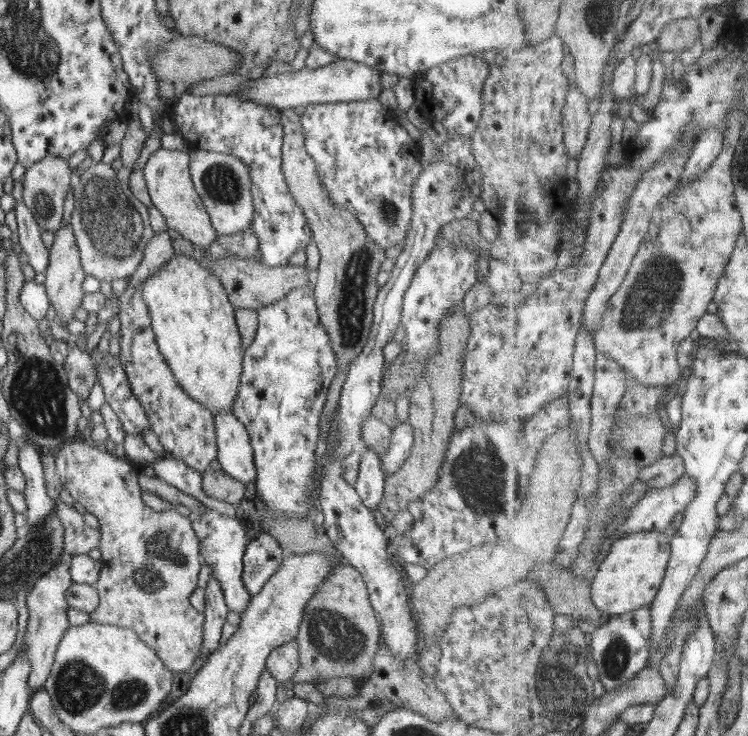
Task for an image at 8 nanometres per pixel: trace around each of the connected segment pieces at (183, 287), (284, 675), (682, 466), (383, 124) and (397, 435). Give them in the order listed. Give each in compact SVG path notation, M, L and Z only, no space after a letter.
M175 254L139 287L142 300L150 313L159 352L180 386L214 415L220 411L232 411L237 390L241 386L245 350L241 345L235 308L229 301L221 280L195 258Z
M295 640L290 641L271 650L265 666L275 678L276 684L290 682L293 674L299 669L298 643Z
M677 453L643 467L640 480L647 482L652 488L662 488L680 482L686 473L688 473L686 460Z
M377 99L357 102L312 103L301 117L306 151L316 163L320 184L331 202L356 217L366 234L381 248L404 244L412 217L412 189L425 167L421 148L394 114L384 110Z
M408 421L399 423L391 433L392 440L388 452L380 455L385 478L405 463L414 446L414 429Z

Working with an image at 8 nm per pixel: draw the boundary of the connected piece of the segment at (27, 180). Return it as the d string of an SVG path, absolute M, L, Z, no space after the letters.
M46 157L32 166L26 167L23 180L23 199L26 208L32 212L36 223L42 230L57 231L62 227L64 201L70 190L72 169L68 160L59 157Z

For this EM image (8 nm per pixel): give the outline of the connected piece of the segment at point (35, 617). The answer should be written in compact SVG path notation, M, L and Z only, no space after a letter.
M64 551L60 561L56 563L56 567L48 570L48 573L34 584L32 590L26 596L26 608L30 616L28 616L28 632L26 632L23 640L23 644L25 644L23 652L25 652L25 656L29 660L27 679L31 692L43 689L55 659L58 643L70 626L68 623L70 606L66 603L66 592L73 584L70 575L70 560L72 557Z

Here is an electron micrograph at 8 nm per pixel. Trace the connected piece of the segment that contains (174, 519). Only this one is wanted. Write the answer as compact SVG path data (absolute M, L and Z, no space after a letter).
M79 435L71 441L65 442L62 446L54 452L55 455L55 468L58 473L59 479L63 484L63 488L66 488L73 497L75 502L79 502L92 516L96 516L99 520L99 533L98 533L98 546L102 553L102 558L100 560L102 564L102 569L100 570L100 575L98 581L95 583L95 588L97 589L99 600L98 608L89 614L91 620L95 623L108 624L112 626L124 627L131 629L133 632L138 634L140 640L143 640L150 648L153 648L157 655L160 657L161 662L163 662L167 668L176 674L181 674L190 670L196 662L196 658L201 654L203 650L203 638L204 638L204 615L198 613L190 603L190 596L194 593L196 584L198 583L198 577L200 574L200 569L202 562L199 557L198 544L196 541L197 534L192 528L191 520L188 516L180 514L177 510L165 509L163 512L158 512L144 504L142 501L142 490L140 485L138 485L139 471L132 462L125 462L116 457L114 453L109 453L102 446L96 446L90 438L82 439Z

